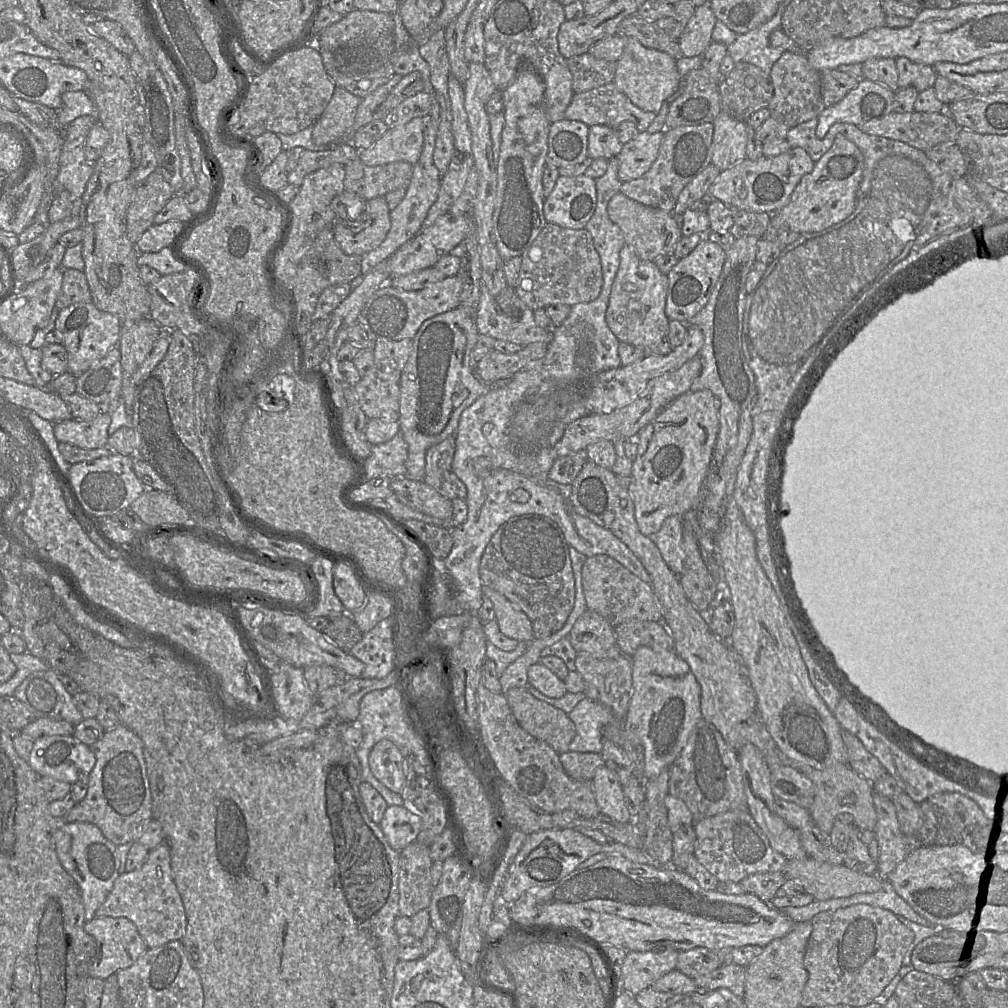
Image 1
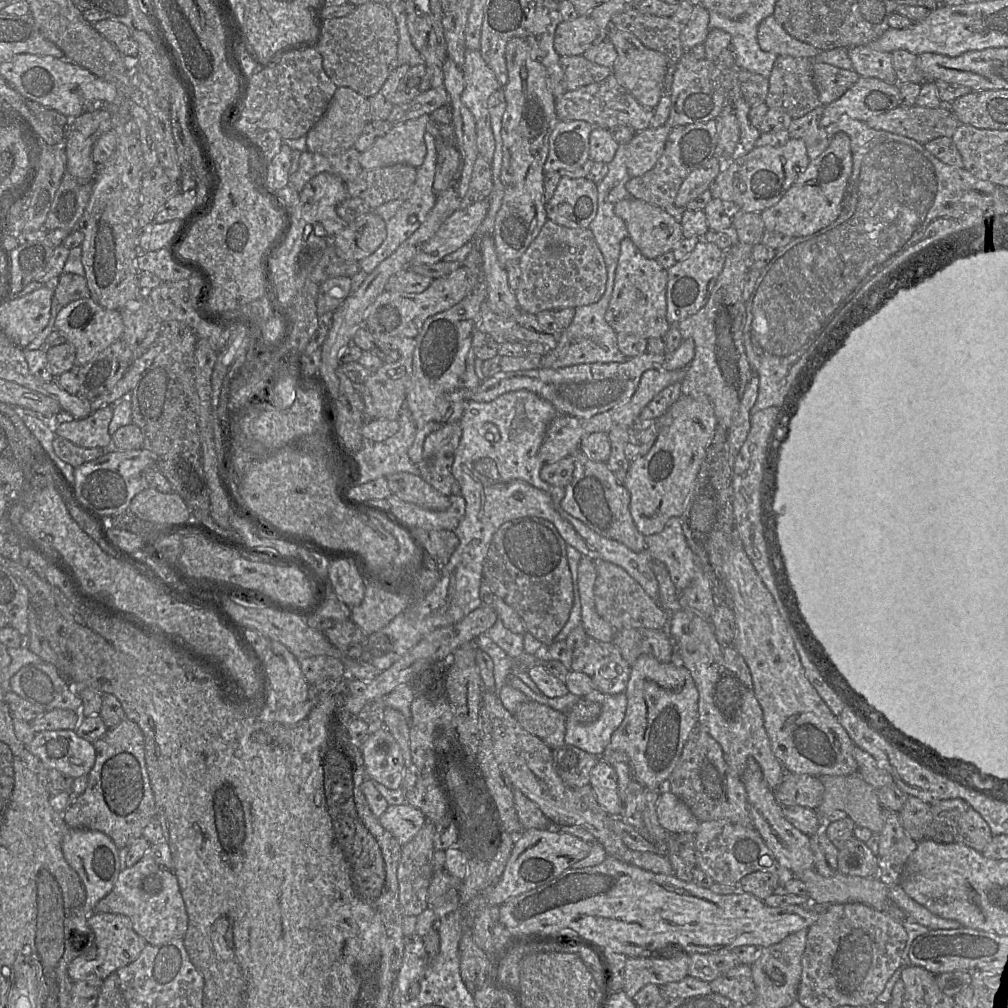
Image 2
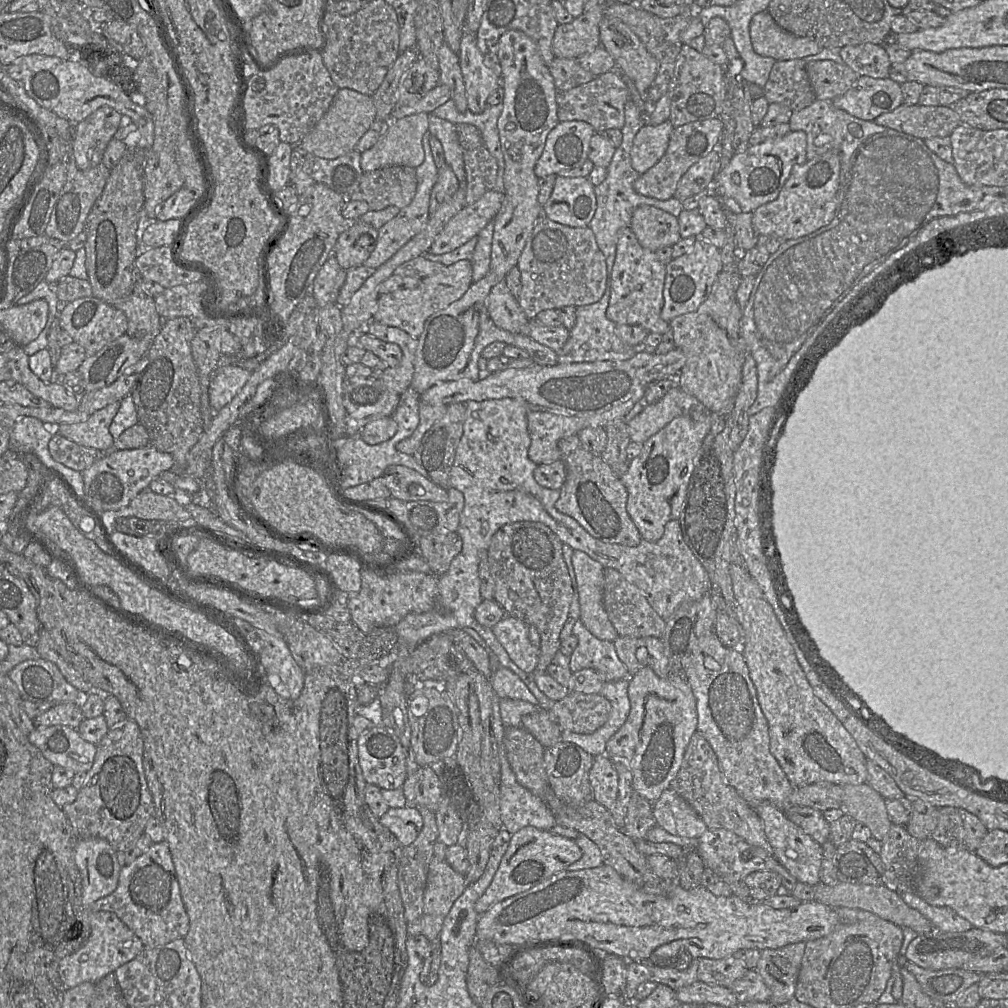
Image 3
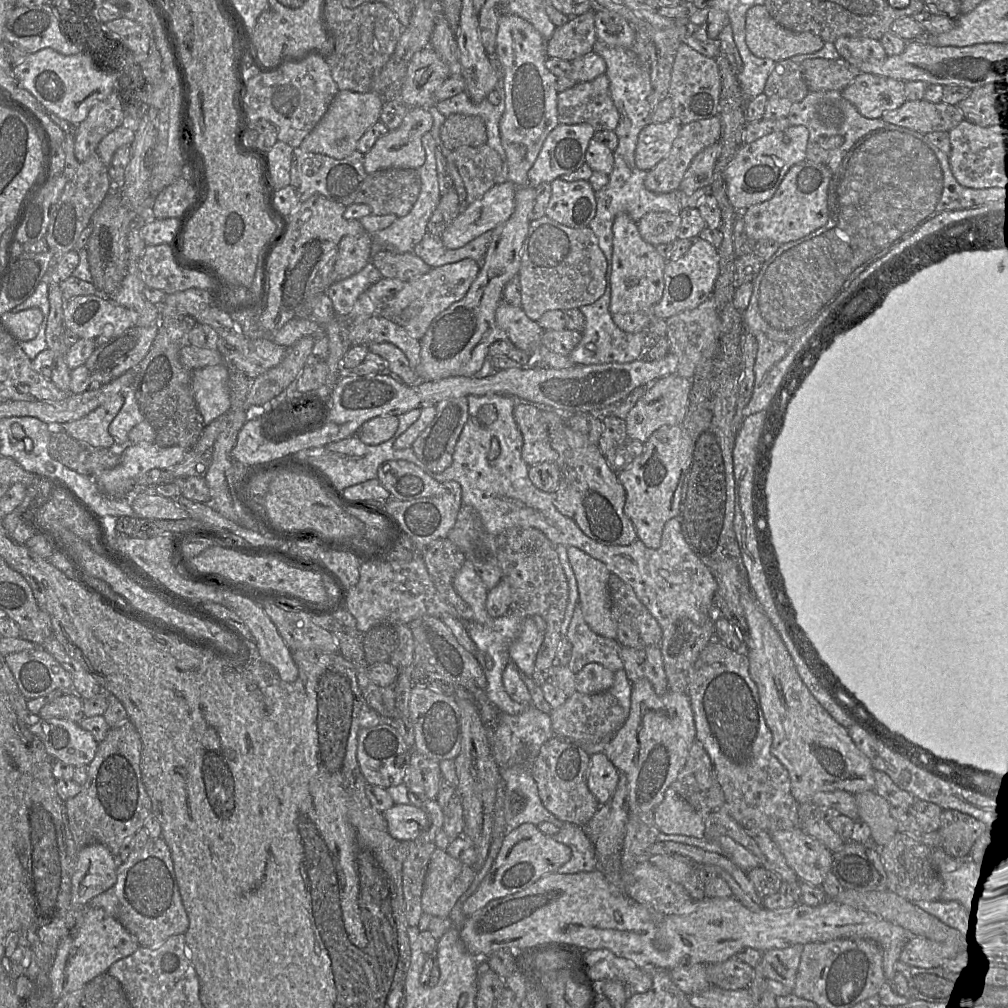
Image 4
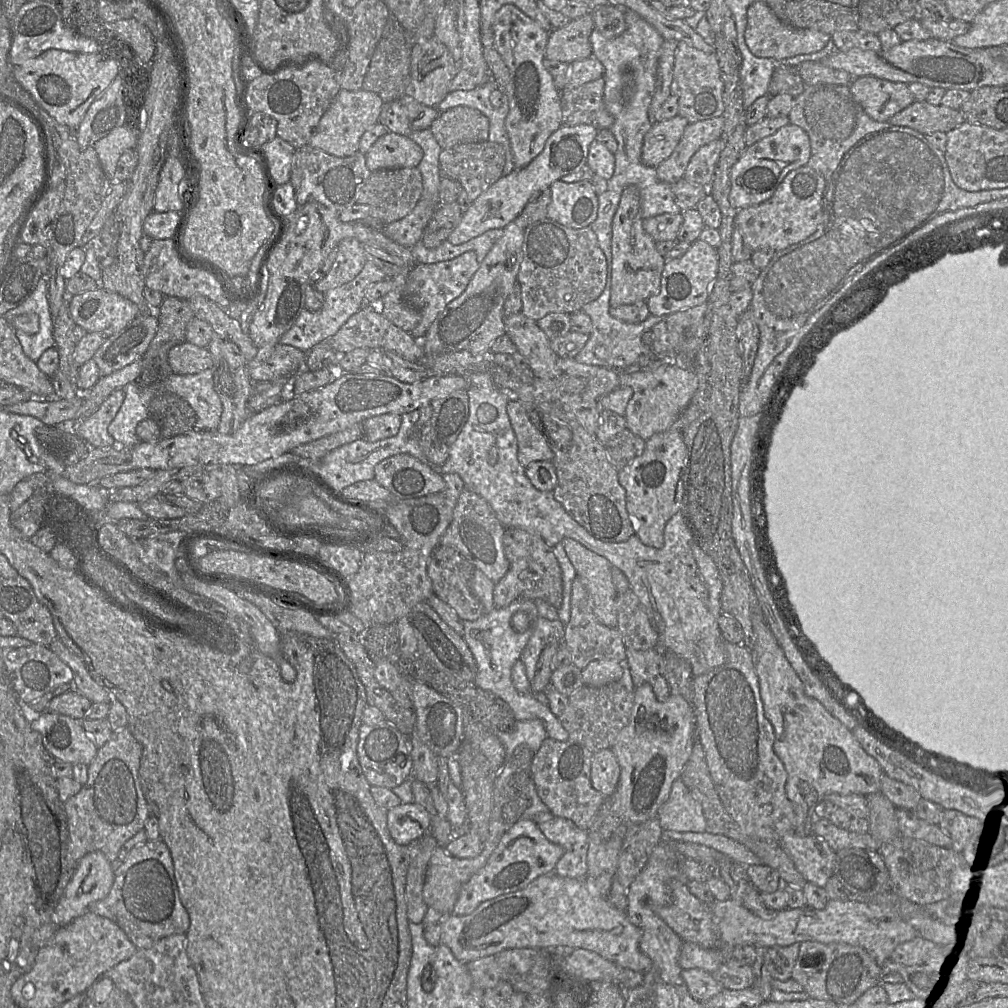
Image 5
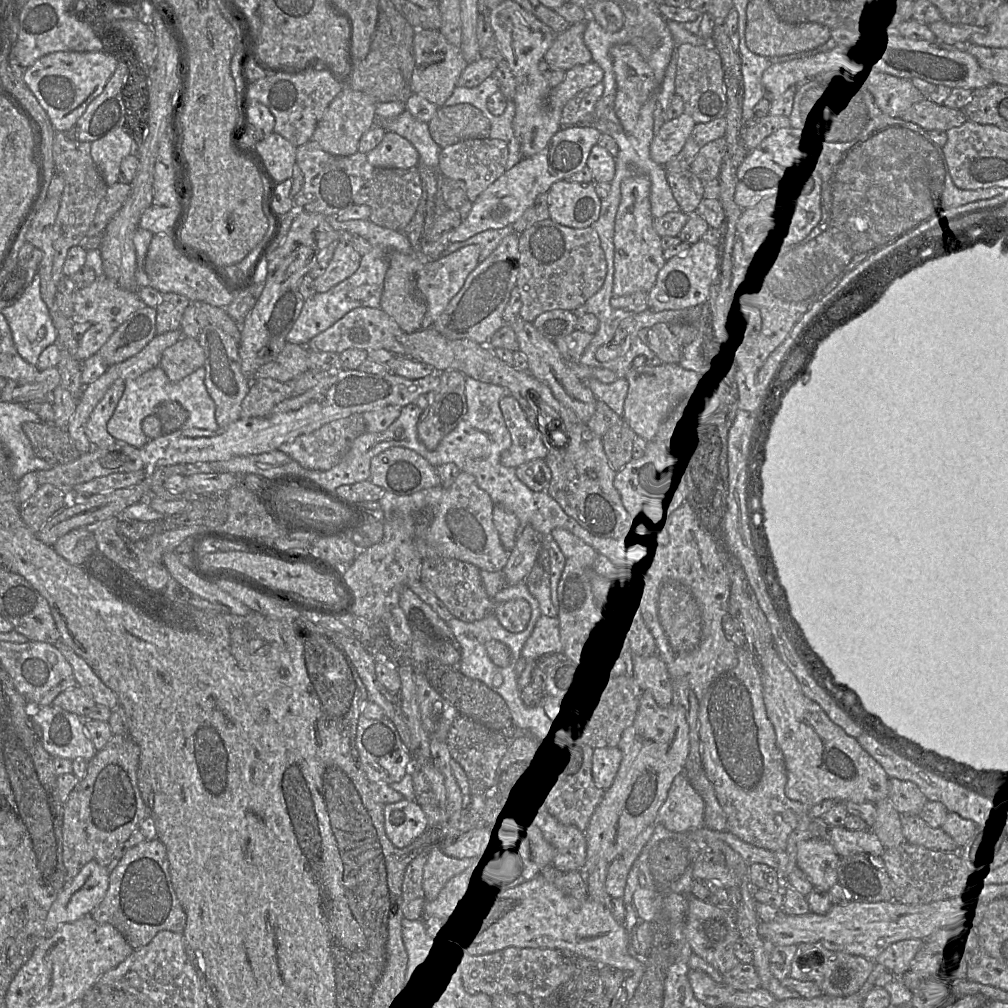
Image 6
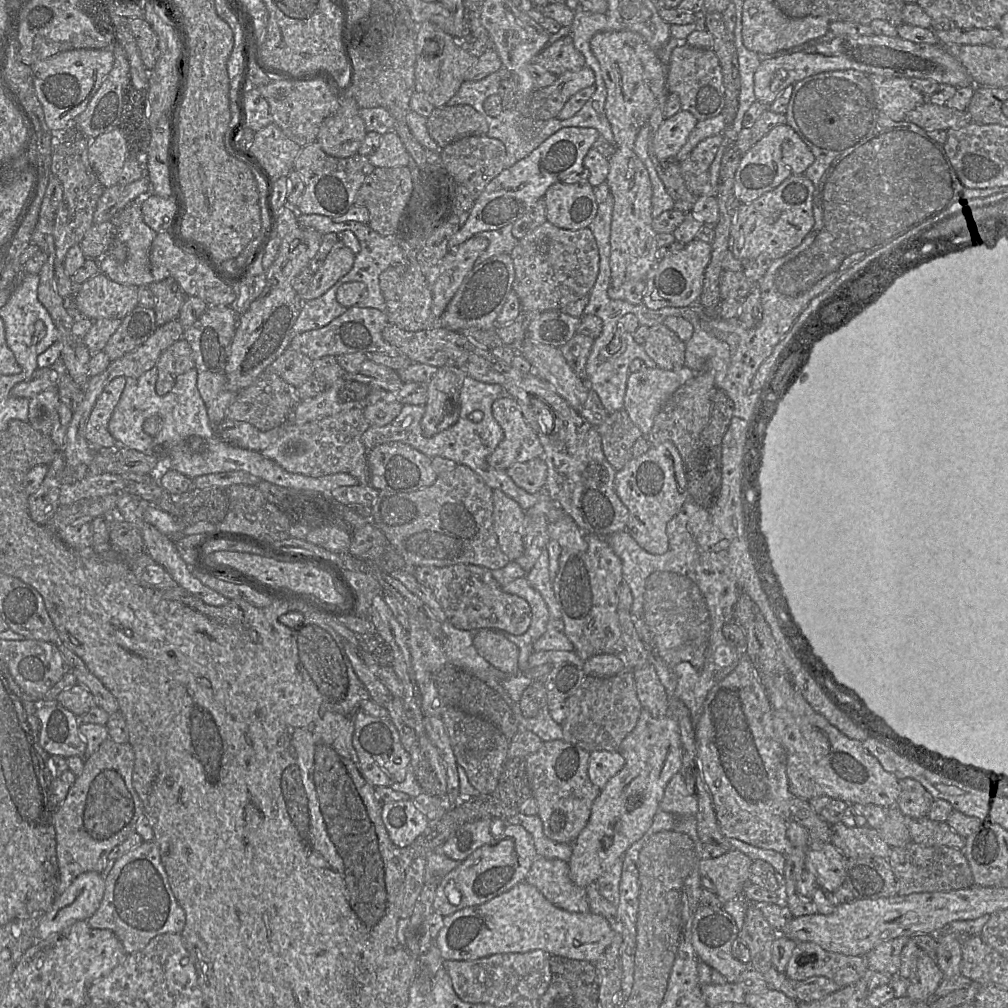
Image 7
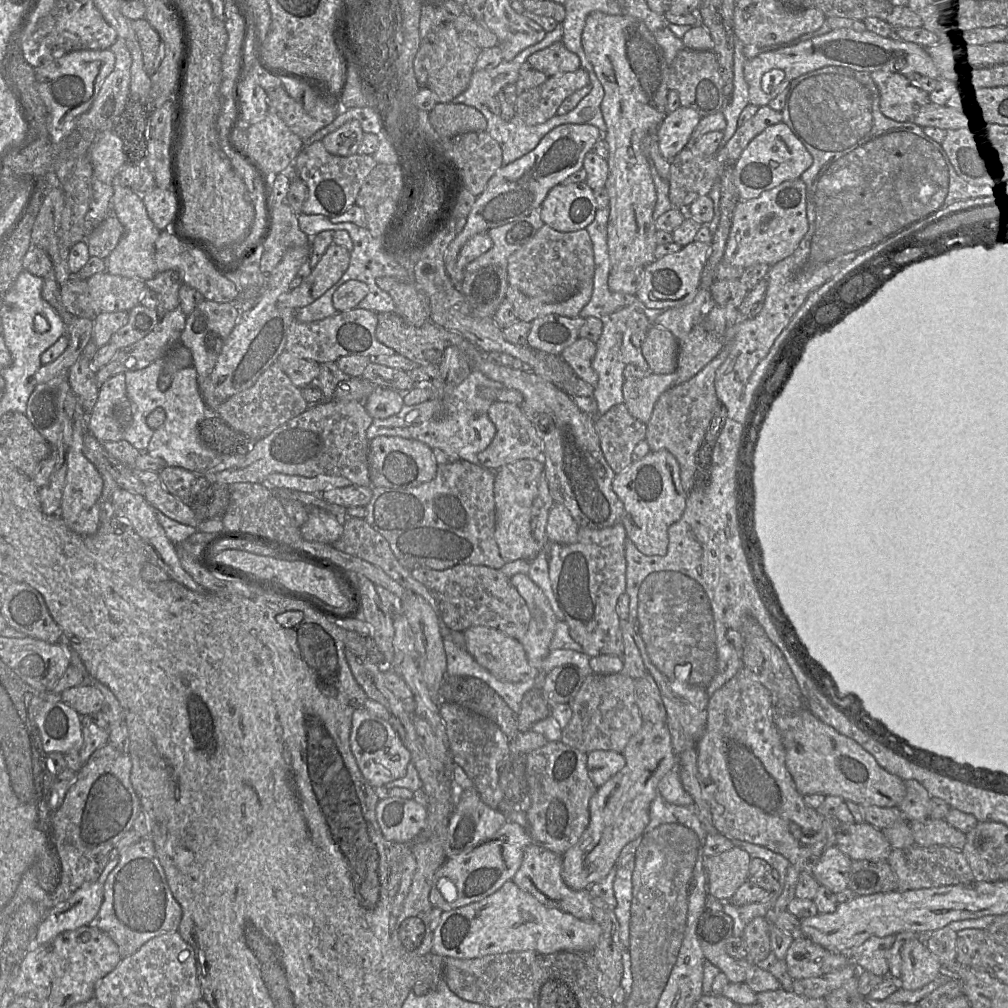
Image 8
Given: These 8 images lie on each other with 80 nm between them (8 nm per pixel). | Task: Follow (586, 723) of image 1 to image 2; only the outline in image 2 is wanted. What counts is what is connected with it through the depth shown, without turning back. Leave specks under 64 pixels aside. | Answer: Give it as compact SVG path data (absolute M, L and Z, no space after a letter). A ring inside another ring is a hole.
M593 690L584 696L602 707L599 718L590 724L581 724L572 717L566 721L564 741L595 756L601 757L610 743L613 733L624 720L627 708L626 692L605 694Z

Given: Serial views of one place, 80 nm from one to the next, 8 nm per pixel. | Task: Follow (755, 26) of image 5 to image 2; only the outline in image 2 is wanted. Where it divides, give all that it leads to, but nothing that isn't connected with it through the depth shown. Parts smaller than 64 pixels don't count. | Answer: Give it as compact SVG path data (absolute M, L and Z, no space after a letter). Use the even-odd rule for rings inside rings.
M773 15L761 21L757 31L757 41L765 52L778 56L792 56L814 59L820 50L789 35Z

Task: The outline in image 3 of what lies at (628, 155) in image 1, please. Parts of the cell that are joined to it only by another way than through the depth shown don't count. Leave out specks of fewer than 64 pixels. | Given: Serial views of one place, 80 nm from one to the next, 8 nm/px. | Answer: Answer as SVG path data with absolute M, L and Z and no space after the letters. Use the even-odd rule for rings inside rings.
M667 120L659 125L646 122L635 135L630 152L631 165L640 175L653 167L665 154L674 130Z

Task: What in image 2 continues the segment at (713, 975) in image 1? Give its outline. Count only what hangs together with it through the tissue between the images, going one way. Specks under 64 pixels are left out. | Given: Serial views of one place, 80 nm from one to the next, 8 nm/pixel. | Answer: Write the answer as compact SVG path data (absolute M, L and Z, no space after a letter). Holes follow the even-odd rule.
M739 963L709 984L712 992L723 995L742 1006L749 1007L756 997L752 976L751 966Z

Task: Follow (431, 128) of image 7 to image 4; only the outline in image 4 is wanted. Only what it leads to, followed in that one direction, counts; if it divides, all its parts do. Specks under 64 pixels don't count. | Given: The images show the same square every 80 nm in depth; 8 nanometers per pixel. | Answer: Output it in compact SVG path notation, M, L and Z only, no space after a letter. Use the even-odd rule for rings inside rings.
M455 113L446 117L440 127L443 147L453 151L461 146L481 146L487 143L487 130L480 116Z

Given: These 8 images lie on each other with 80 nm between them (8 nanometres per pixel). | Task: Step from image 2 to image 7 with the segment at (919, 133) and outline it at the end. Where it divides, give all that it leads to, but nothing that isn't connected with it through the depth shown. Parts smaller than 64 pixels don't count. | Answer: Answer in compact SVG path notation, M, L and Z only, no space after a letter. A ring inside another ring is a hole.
M928 100L909 112L905 121L925 131L960 129L972 122L967 110L958 111L946 105L938 106Z

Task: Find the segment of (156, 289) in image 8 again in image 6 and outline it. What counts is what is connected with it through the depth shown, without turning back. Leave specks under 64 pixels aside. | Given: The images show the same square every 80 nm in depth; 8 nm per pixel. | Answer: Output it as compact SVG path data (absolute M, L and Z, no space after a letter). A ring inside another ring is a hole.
M169 292L162 293L156 309L156 334L181 329L185 309L192 302L184 295Z

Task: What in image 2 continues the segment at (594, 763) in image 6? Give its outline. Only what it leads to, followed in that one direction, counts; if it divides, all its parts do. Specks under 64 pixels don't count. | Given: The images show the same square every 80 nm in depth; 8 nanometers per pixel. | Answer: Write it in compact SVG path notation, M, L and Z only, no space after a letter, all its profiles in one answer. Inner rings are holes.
M601 759L590 772L590 785L599 805L610 815L622 817L624 803L618 794L618 776L615 769Z

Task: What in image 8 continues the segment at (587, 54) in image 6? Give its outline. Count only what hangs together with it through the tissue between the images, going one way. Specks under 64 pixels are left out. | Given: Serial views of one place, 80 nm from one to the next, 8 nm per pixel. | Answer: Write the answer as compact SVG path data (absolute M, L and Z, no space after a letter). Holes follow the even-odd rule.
M562 41L555 42L534 53L527 61L548 78L557 74L574 72L581 67L580 58L575 53L570 52Z

